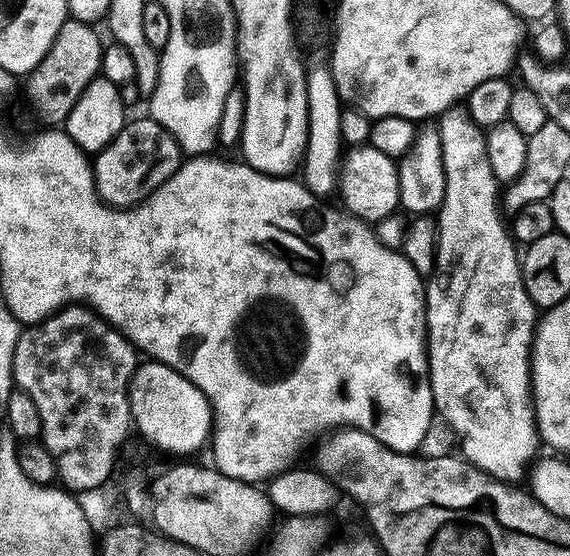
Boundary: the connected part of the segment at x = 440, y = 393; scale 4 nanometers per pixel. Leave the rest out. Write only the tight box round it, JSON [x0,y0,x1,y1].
[425,108,539,483]

